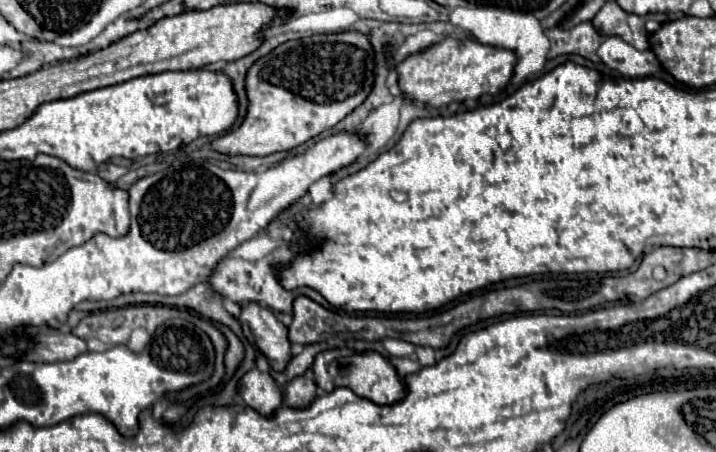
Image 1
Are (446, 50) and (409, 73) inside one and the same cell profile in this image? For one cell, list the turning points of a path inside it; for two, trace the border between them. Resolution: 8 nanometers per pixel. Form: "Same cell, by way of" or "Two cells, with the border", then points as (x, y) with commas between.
Same cell, by way of (413, 61)

